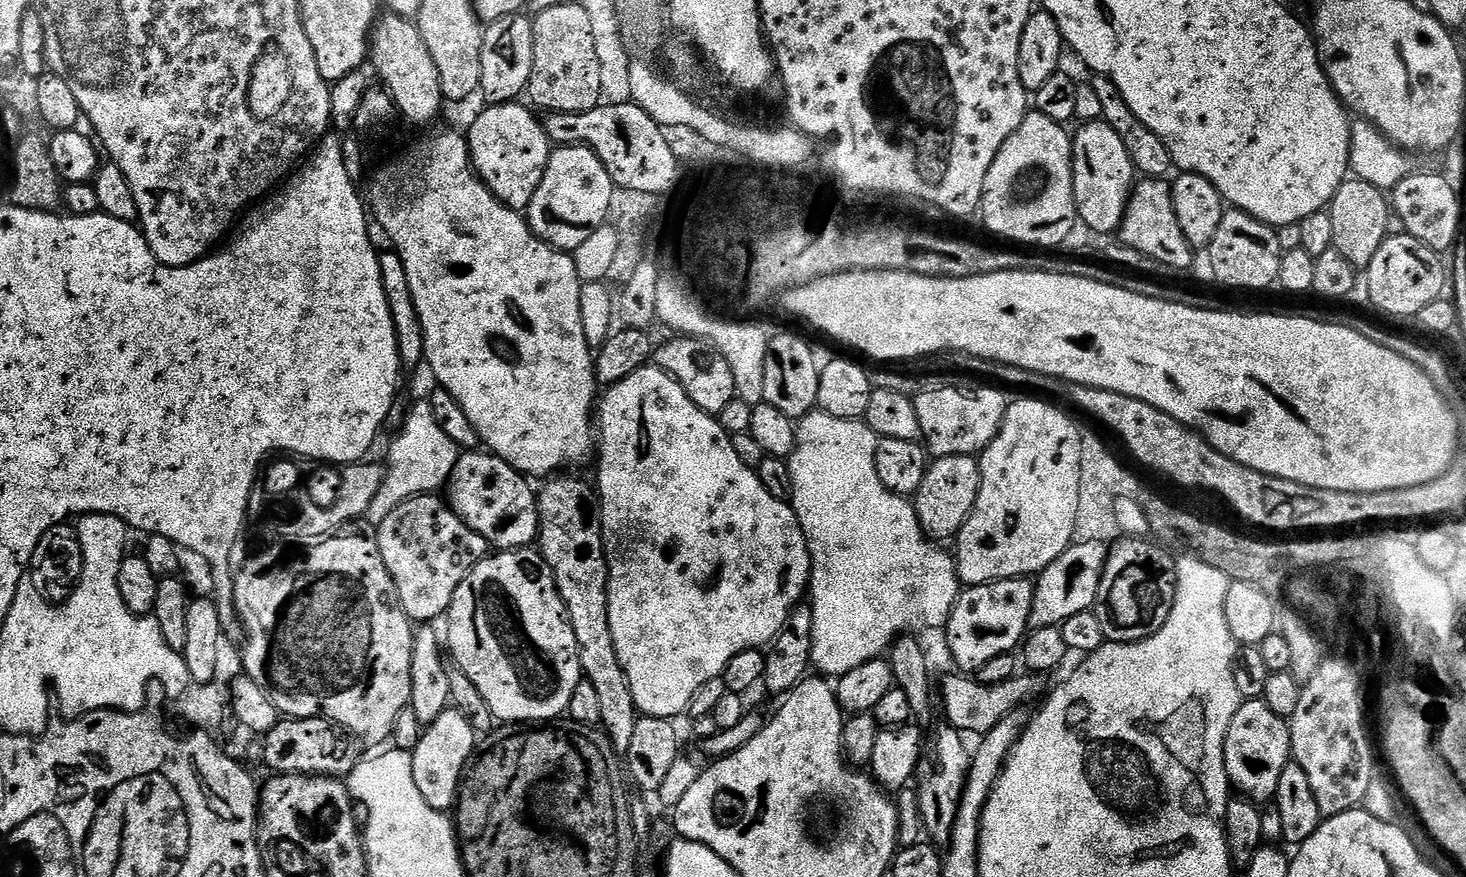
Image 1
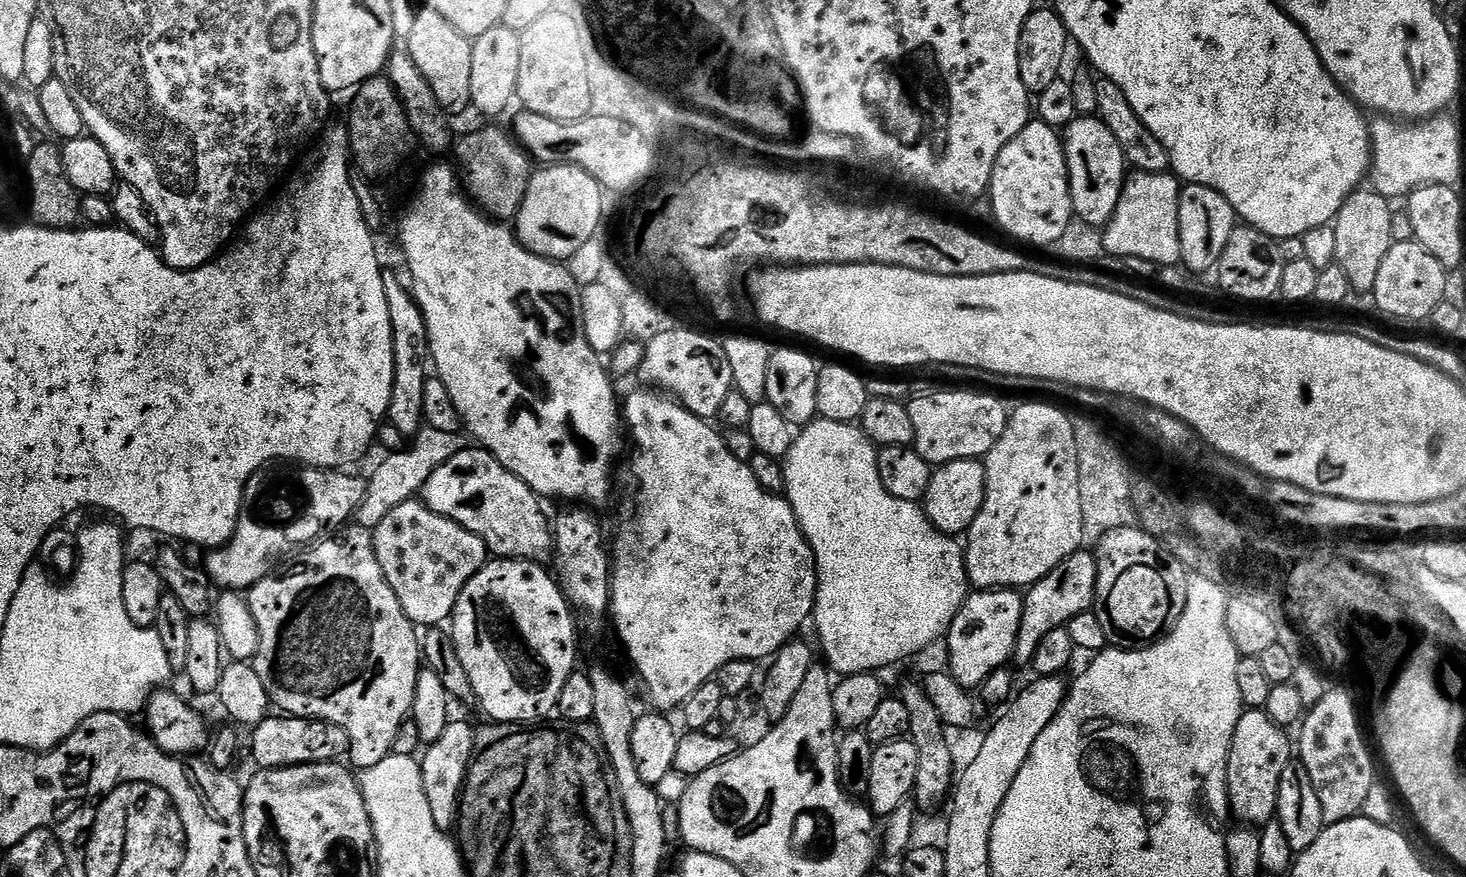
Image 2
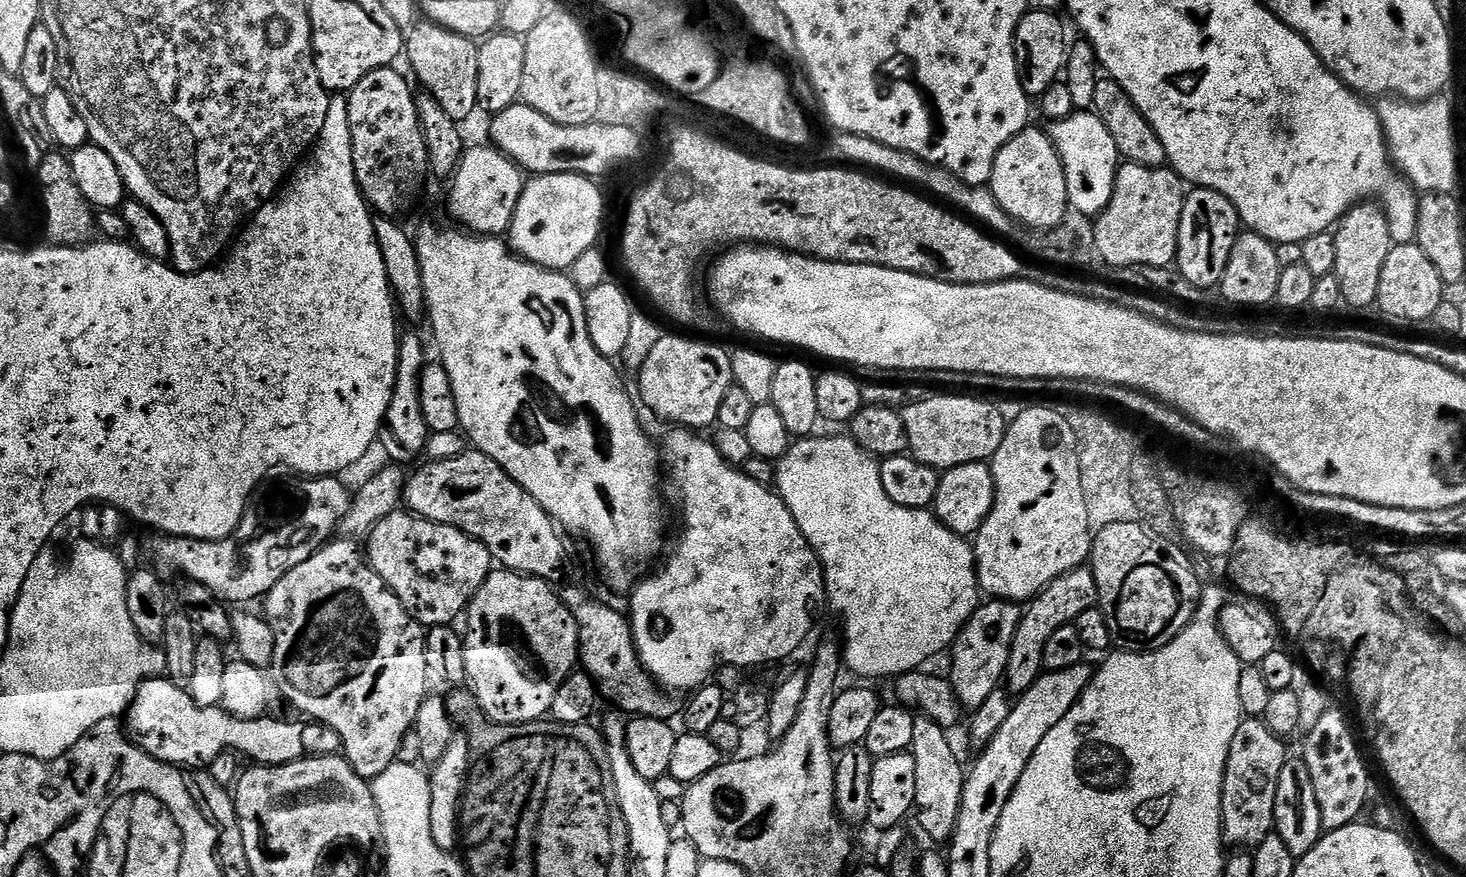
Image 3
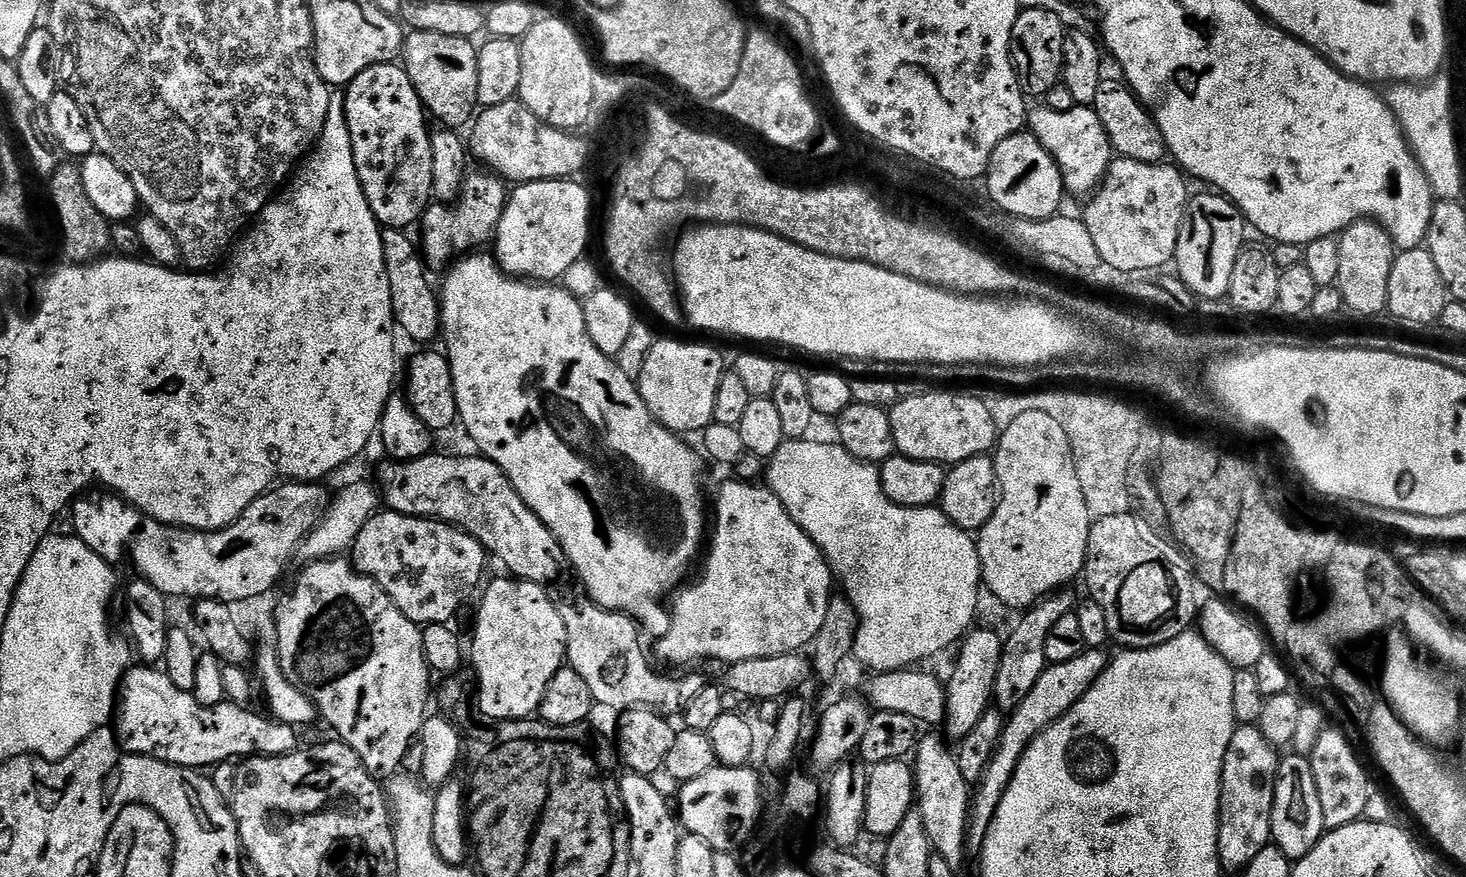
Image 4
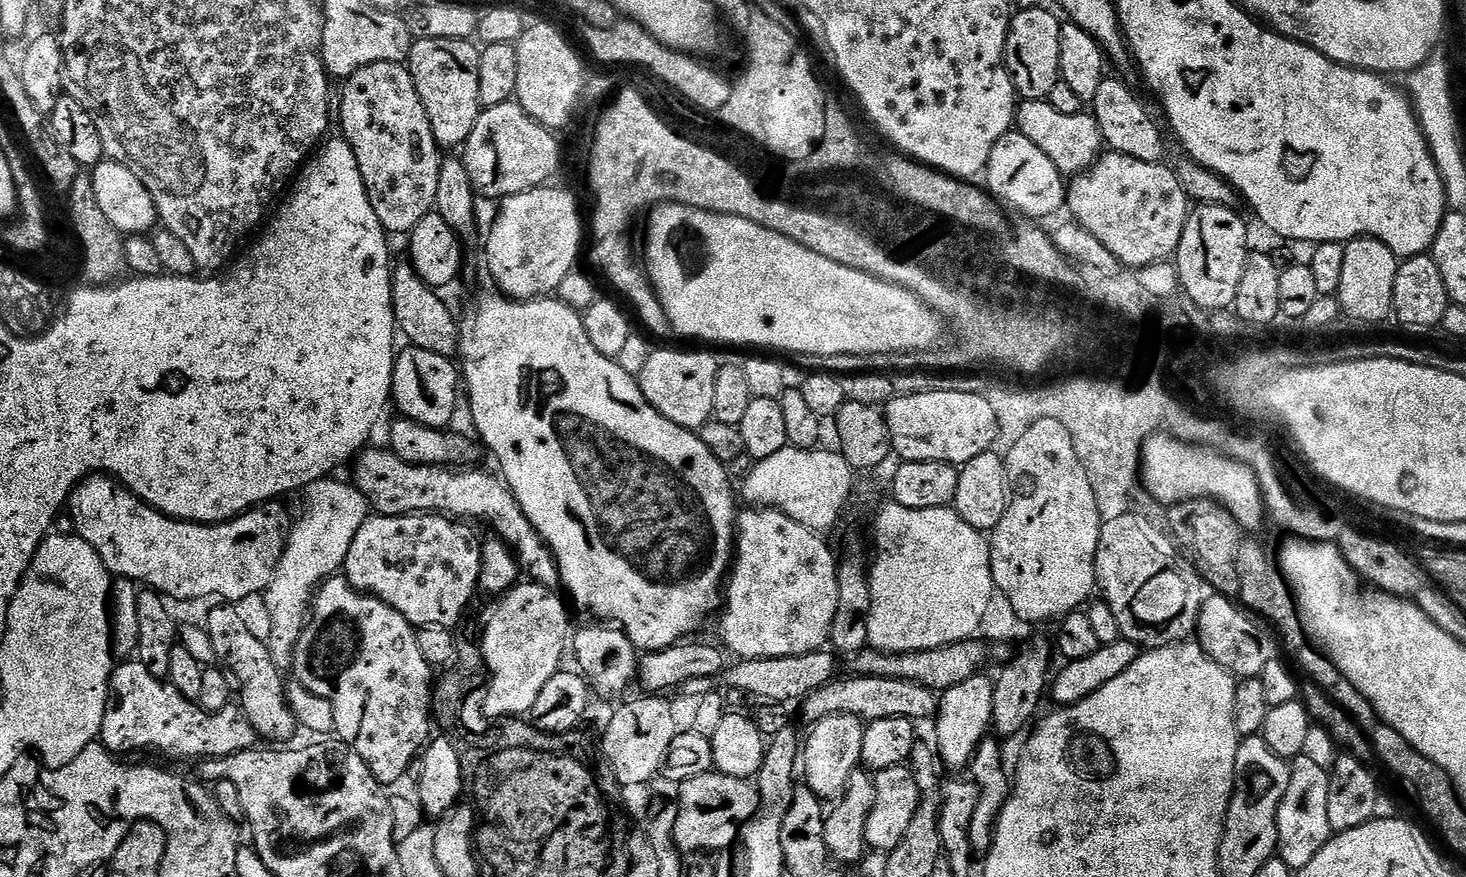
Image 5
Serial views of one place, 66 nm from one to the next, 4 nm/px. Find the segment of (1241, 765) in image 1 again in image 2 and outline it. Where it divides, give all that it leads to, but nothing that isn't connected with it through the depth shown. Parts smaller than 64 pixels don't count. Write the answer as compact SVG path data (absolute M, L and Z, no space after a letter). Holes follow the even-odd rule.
M1245 710L1238 718L1234 738L1228 751L1226 782L1228 783L1228 810L1233 817L1237 816L1244 826L1263 826L1274 819L1278 806L1278 786L1282 780L1282 770L1294 760L1294 744L1288 741L1289 733L1279 728L1263 710Z

